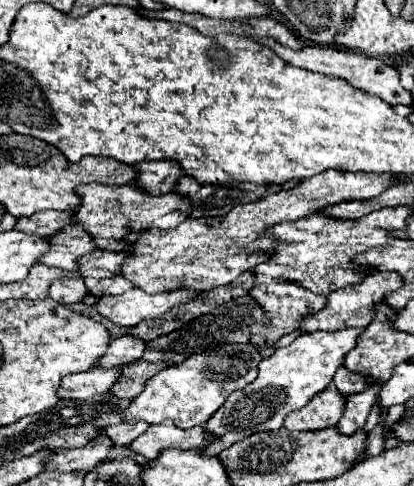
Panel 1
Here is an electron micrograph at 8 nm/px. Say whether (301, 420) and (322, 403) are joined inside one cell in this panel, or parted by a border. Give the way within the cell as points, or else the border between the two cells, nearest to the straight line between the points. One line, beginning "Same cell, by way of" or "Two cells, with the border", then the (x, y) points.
Same cell, by way of (307, 410)

